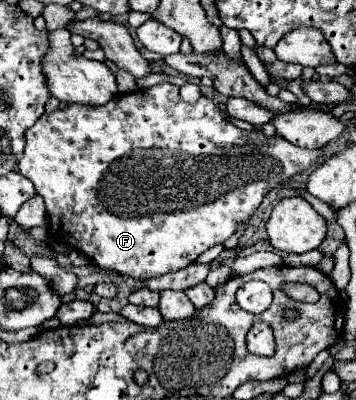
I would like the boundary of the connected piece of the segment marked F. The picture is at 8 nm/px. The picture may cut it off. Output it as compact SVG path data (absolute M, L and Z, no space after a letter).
M164 82L164 84L156 84L152 88L136 90L132 94L116 94L108 104L98 106L98 108L90 108L90 106L82 106L82 104L70 104L66 110L58 108L50 116L46 116L46 114L40 116L38 122L26 130L26 150L24 150L22 160L18 162L18 168L20 168L20 174L24 174L34 184L36 192L46 202L48 232L50 232L52 240L76 248L78 252L82 252L86 258L90 258L100 268L110 268L110 270L122 272L130 278L144 280L144 278L154 278L154 276L162 276L162 274L186 268L208 248L226 242L232 234L236 234L236 230L242 224L250 222L252 214L256 212L256 208L262 204L264 196L272 188L284 184L286 180L292 180L296 174L310 168L322 156L324 156L322 148L316 148L316 150L298 148L296 144L282 140L278 134L268 138L258 128L256 130L242 130L242 128L234 126L224 116L224 112L220 110L220 106L214 100L202 96L198 102L188 104L180 98L178 86Z

